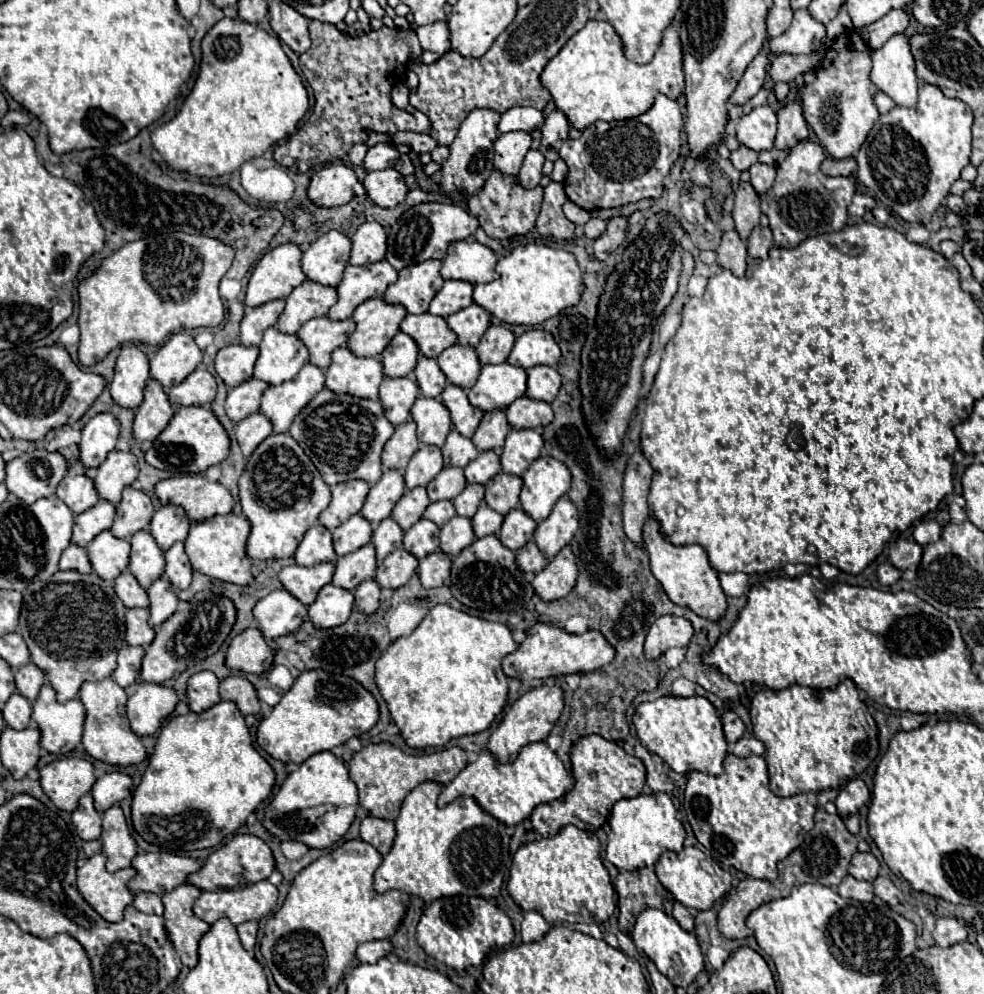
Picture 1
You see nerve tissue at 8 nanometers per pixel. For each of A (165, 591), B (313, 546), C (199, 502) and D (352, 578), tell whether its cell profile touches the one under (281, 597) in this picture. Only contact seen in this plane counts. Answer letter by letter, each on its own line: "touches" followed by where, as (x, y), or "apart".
A: apart
B: apart
C: apart
D: apart

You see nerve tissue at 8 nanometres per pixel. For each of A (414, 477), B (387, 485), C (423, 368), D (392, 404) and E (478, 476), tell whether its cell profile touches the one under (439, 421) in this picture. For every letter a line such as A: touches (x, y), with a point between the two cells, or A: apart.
A: touches (431, 444)
B: apart
C: touches (429, 396)
D: touches (412, 405)
E: apart

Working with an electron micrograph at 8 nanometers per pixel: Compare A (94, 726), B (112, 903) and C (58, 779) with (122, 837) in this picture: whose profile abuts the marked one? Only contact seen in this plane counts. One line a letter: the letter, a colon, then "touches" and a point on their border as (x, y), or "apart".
A: apart
B: touches (106, 867)
C: apart

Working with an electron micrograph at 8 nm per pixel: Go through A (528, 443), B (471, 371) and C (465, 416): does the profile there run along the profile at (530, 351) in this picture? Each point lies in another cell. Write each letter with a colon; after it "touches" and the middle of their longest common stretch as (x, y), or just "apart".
A: apart
B: apart
C: apart

